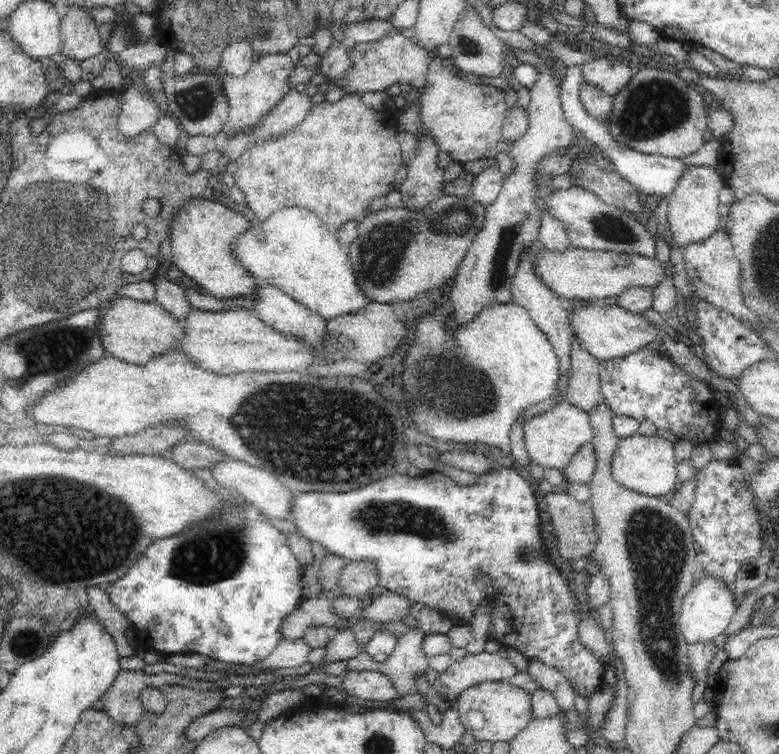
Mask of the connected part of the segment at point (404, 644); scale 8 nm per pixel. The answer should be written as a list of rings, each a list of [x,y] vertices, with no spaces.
[[[407,628],[386,662],[376,662],[364,651],[349,659],[347,669],[376,671],[383,674],[397,692],[398,698],[418,694],[418,680],[428,672],[428,657],[422,650],[424,633],[421,629]]]

